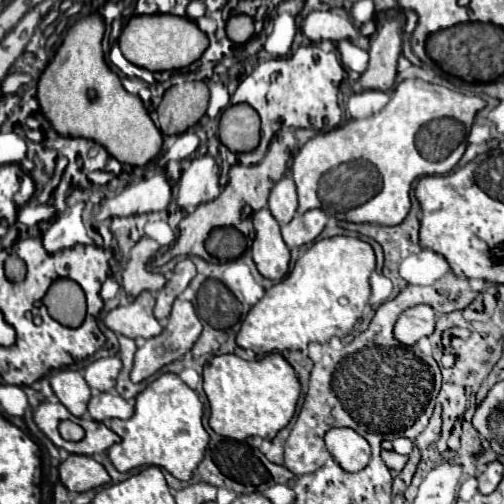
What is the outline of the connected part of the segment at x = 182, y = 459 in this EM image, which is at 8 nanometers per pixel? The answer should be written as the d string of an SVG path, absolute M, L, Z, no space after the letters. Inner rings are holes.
M162 374L136 398L136 412L128 420L110 420L110 428L120 436L120 444L108 450L118 472L140 466L158 466L178 480L190 480L194 468L204 458L208 432L202 426L202 402L176 374Z

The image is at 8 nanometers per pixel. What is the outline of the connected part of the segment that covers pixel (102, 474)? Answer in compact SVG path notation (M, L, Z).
M70 454L68 460L60 464L60 480L70 492L86 492L110 484L110 476L102 464L90 456L76 454Z

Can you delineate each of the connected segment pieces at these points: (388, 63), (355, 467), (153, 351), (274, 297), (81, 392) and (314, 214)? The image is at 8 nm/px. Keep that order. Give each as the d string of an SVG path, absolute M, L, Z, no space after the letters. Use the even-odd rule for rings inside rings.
M382 18L378 22L376 32L370 36L370 62L364 74L352 86L354 92L364 90L384 90L388 92L396 78L396 64L402 52L402 20L398 18Z
M332 428L324 440L328 452L346 472L358 472L370 462L370 444L352 428Z
M176 300L174 306L172 306L172 314L168 318L168 326L162 330L162 334L154 336L154 338L148 338L144 342L144 346L140 346L136 350L136 356L134 356L134 368L130 372L130 380L132 382L142 382L144 378L150 378L152 374L156 374L160 368L164 368L166 364L170 362L176 362L176 360L182 360L182 356L186 352L190 352L190 348L194 346L194 342L198 340L202 332L202 324L194 312L194 306L190 302L184 302L184 300Z
M334 236L318 240L296 260L292 272L266 290L262 300L250 308L236 336L236 344L250 349L245 352L254 350L258 356L272 350L306 350L310 344L320 344L318 362L322 362L324 346L330 346L329 342L334 337L344 338L368 304L368 278L374 268L374 250L360 238Z
M60 370L50 376L50 386L56 398L68 408L74 416L86 414L86 404L90 400L90 386L76 370Z
M320 208L298 214L288 224L282 226L282 238L288 244L288 248L310 244L320 236L320 232L326 226L326 220L328 218L326 218L324 210L320 210Z

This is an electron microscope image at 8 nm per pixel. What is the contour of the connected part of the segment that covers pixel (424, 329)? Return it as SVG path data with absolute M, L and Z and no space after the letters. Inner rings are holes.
M414 306L400 314L394 336L404 346L416 344L422 336L430 336L434 332L434 310L430 306Z

